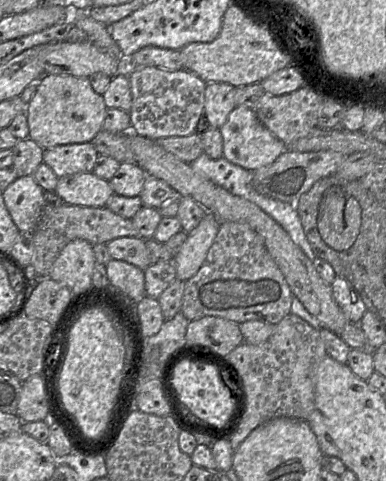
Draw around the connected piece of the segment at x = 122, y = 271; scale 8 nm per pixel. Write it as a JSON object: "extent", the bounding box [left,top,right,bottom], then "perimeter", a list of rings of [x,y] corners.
{"extent":[106,260,146,303],"perimeter":[[[111,260],[106,272],[112,286],[137,303],[146,296],[145,274],[138,267],[124,261]]]}

